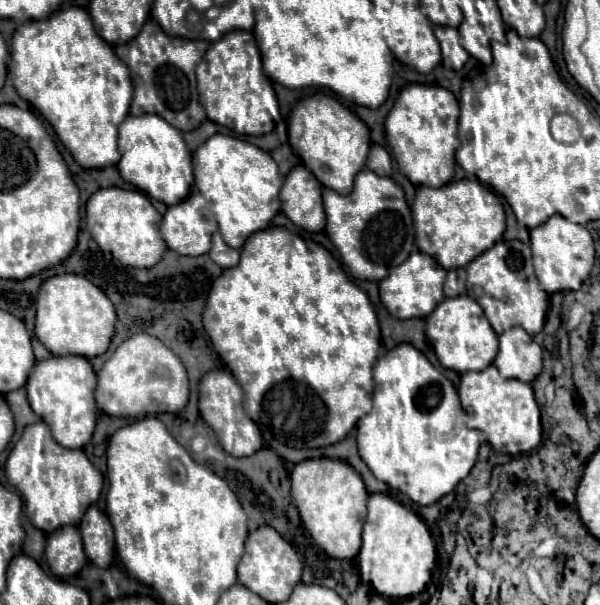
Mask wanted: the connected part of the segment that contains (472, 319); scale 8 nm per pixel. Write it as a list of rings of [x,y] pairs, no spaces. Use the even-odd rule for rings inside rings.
[[[469,296],[445,298],[439,306],[435,306],[425,320],[425,334],[433,344],[441,366],[459,374],[469,370],[485,370],[489,364],[493,364],[497,354],[497,334],[487,322],[483,308]]]

